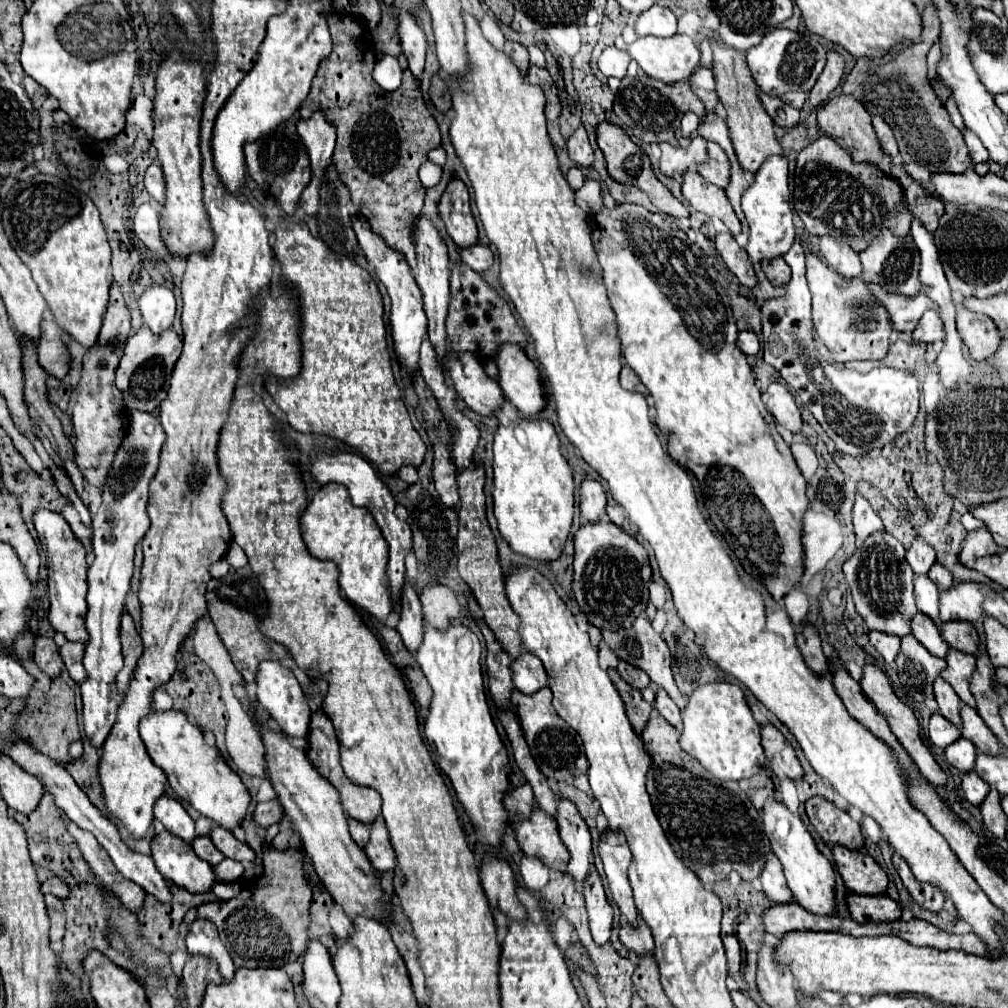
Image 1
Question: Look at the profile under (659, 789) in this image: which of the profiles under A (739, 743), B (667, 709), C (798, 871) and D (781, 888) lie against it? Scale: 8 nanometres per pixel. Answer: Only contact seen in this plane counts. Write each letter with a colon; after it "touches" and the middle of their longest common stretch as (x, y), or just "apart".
A: touches (700, 762)
B: touches (665, 718)
C: touches (766, 835)
D: touches (763, 864)

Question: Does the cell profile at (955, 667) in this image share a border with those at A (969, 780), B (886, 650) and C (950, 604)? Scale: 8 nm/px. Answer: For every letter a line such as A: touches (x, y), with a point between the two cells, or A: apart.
A: apart
B: apart
C: apart

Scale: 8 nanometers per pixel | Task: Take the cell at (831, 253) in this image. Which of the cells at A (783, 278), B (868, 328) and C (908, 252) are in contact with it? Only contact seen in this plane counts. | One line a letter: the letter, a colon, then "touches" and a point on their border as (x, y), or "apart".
A: apart
B: touches (838, 272)
C: touches (861, 264)

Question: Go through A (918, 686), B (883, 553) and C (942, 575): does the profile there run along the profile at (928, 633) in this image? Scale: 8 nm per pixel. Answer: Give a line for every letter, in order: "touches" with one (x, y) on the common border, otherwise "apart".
A: touches (926, 648)
B: touches (910, 621)
C: apart

